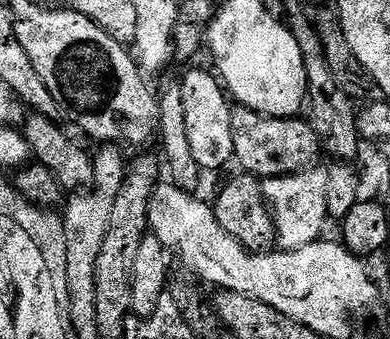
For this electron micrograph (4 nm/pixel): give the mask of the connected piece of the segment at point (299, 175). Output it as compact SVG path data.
M316 170L294 172L291 176L269 176L263 181L264 202L272 213L276 227L275 243L283 250L294 250L321 239L324 220L329 219L326 210L326 182Z

